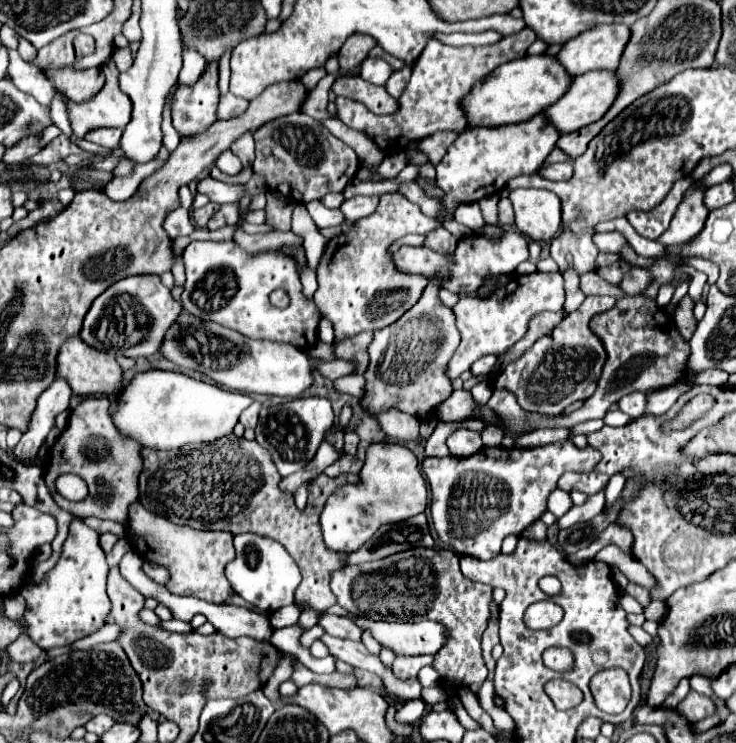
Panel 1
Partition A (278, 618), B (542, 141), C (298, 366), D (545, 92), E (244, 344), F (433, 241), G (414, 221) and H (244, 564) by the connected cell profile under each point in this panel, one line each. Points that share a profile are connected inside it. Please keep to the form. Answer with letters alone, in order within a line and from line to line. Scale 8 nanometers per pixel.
A
B
C E
D
F
G
H

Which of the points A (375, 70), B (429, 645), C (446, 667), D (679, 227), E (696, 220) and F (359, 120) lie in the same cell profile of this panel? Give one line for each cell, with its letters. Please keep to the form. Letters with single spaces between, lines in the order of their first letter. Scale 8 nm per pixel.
A
B
C
D E
F

